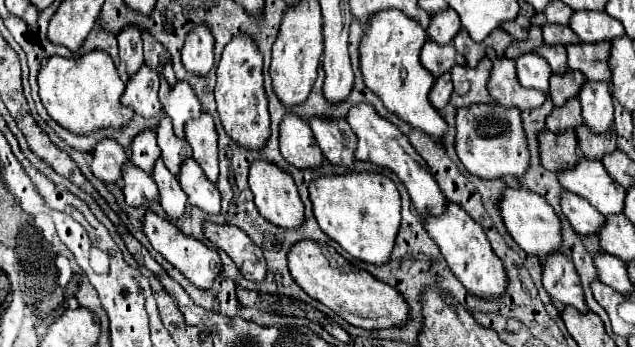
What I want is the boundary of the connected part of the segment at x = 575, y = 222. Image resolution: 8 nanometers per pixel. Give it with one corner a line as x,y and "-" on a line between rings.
562,191
560,207
562,207
562,213
566,215
566,219
570,221
572,229
580,235
598,233
598,229
602,227
604,217
598,213
598,209
594,209
586,199
582,199
570,191

